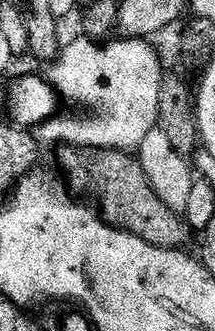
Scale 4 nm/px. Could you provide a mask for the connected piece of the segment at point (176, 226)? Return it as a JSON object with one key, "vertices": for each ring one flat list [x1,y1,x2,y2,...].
{"vertices":[[68,145,62,146,60,151,68,190,81,197,93,195,92,202,106,223,164,251,176,251,186,246,189,231,181,220,184,218,159,201,159,193,151,189,151,181,147,181,147,173,143,173,143,165,136,154,115,151,111,147,85,150]]}

